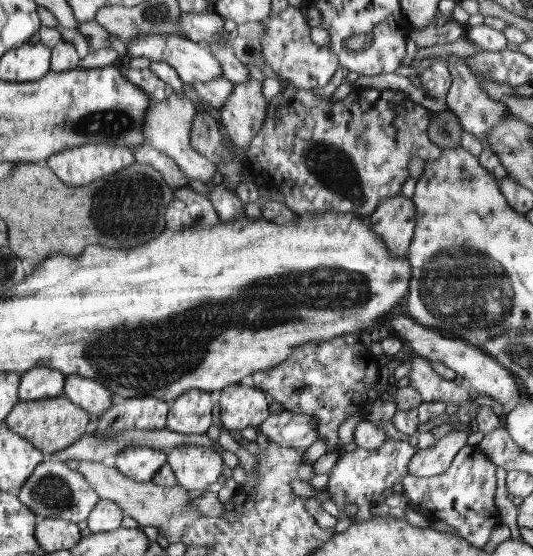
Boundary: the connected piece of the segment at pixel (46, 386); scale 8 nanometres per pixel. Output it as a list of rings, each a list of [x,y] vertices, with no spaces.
[[[47,367],[26,371],[20,376],[20,402],[53,398],[64,393],[66,375]]]

